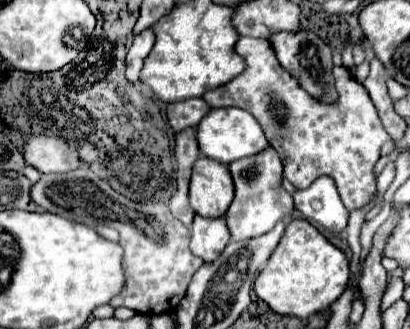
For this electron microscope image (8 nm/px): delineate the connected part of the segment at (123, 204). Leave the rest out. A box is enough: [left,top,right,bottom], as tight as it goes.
[31,167,203,313]

